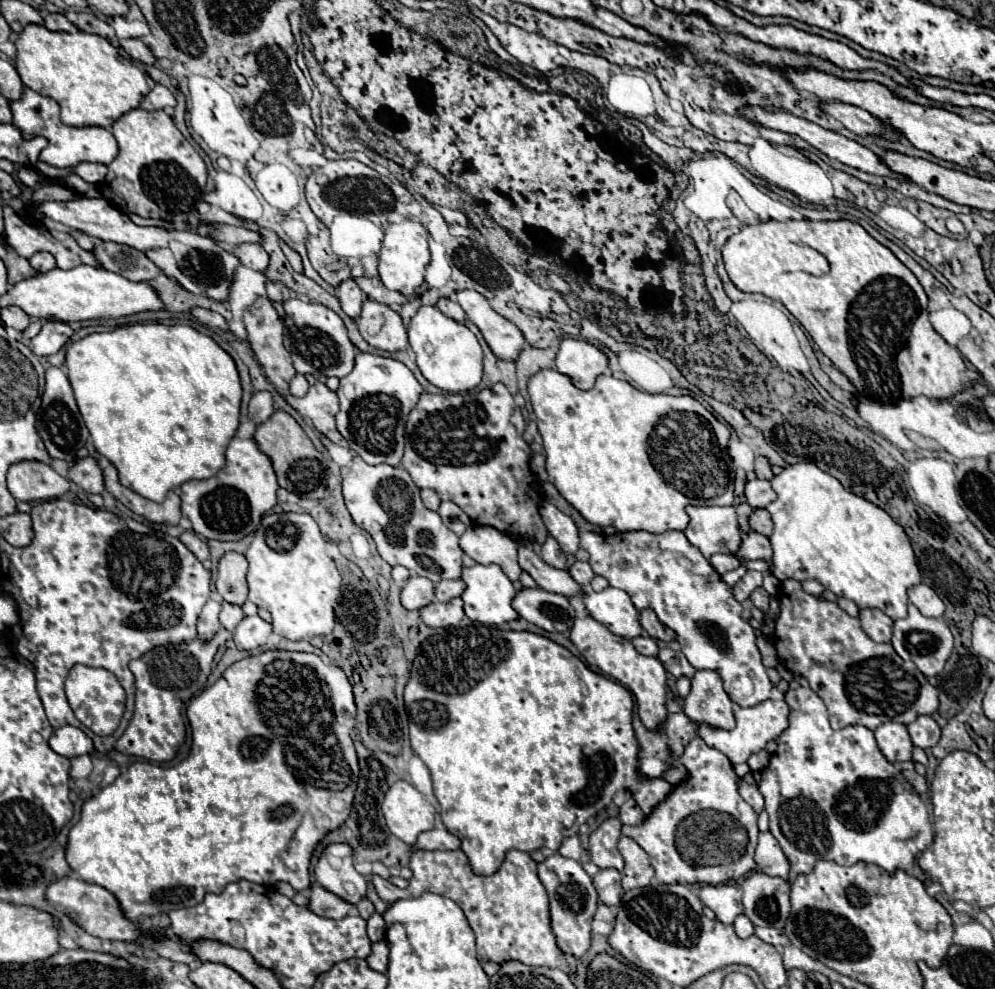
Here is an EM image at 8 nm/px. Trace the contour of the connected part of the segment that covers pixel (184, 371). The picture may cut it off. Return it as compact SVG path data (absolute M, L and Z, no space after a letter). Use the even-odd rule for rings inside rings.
M140 323L118 327L74 341L66 349L66 367L94 447L118 469L124 487L162 503L170 489L186 481L208 479L224 467L224 451L238 429L242 387L232 357L208 335L188 325Z

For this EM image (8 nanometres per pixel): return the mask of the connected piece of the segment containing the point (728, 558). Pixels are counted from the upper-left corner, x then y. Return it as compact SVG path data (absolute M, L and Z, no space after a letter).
M715 554L709 559L710 564L720 575L724 575L726 571L732 571L732 569L736 569L736 567L740 567L740 561L738 561L738 557L734 557L734 555L726 555L726 554Z

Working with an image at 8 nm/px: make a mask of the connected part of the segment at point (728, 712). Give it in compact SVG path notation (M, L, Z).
M702 669L692 677L692 691L684 701L684 711L694 723L710 723L720 729L734 727L734 703L722 689L716 671Z

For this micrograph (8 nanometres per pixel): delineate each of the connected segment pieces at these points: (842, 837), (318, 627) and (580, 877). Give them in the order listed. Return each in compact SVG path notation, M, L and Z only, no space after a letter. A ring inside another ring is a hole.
M810 687L790 689L784 699L790 707L788 729L780 733L778 749L774 755L770 755L770 763L762 771L758 789L766 799L770 833L778 839L792 873L810 873L818 859L832 859L838 865L854 865L864 861L878 865L888 875L894 875L898 869L908 873L918 853L928 849L934 839L928 809L920 795L910 787L900 771L886 761L870 729L846 727L832 731L824 703Z
M306 513L264 515L252 545L246 551L246 559L250 563L250 567L248 567L248 587L250 587L248 599L254 605L270 611L272 627L274 627L276 635L282 635L290 641L298 641L298 639L312 639L318 635L324 637L334 629L336 621L334 605L338 603L338 595L340 595L340 573L338 573L334 561L326 553L326 541L318 529L318 523L310 515L306 515Z
M560 853L546 857L544 863L538 865L538 877L550 897L552 931L556 935L558 947L570 955L582 957L590 947L590 923L598 907L598 895L592 885L592 879L578 861L562 857Z

